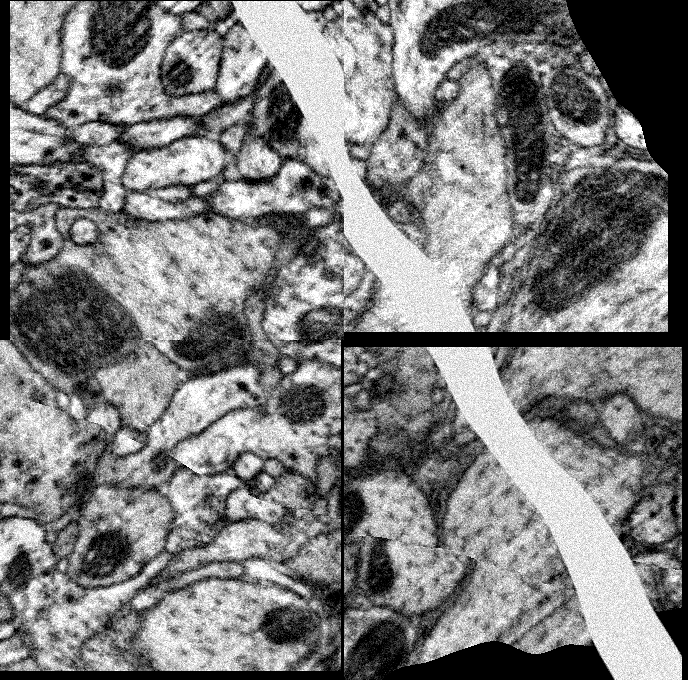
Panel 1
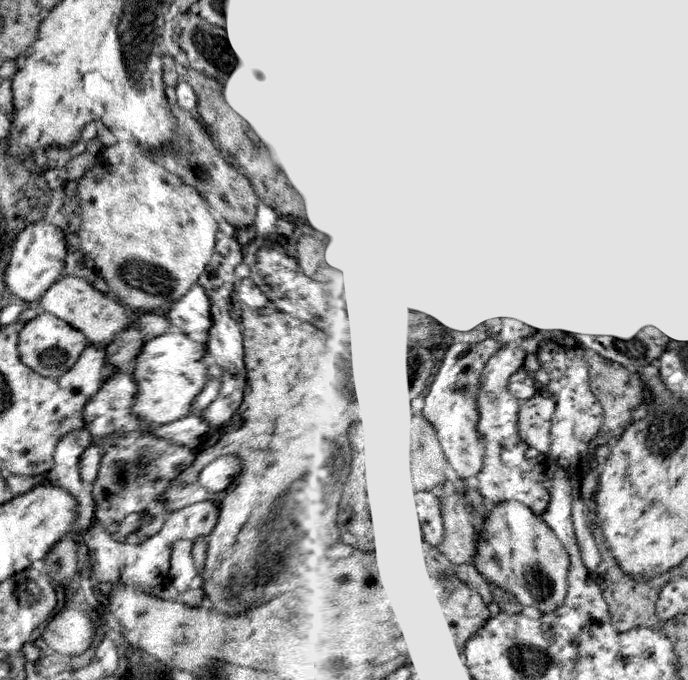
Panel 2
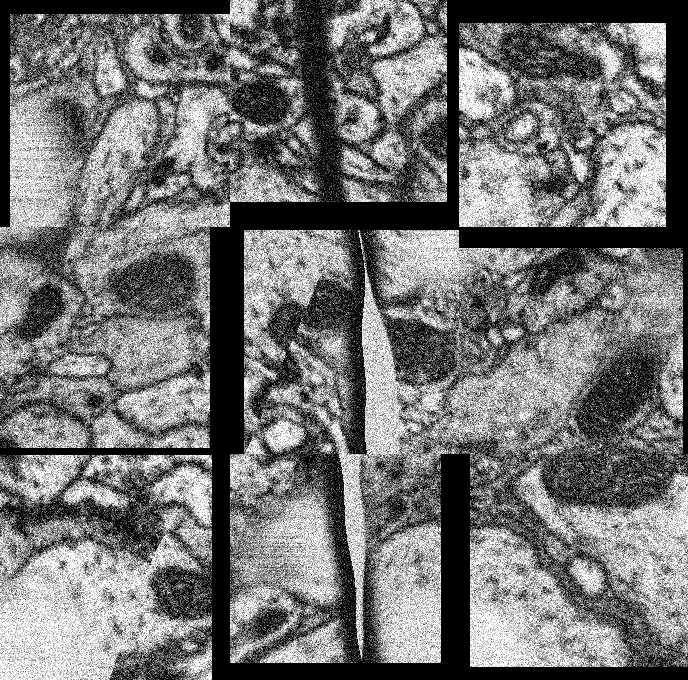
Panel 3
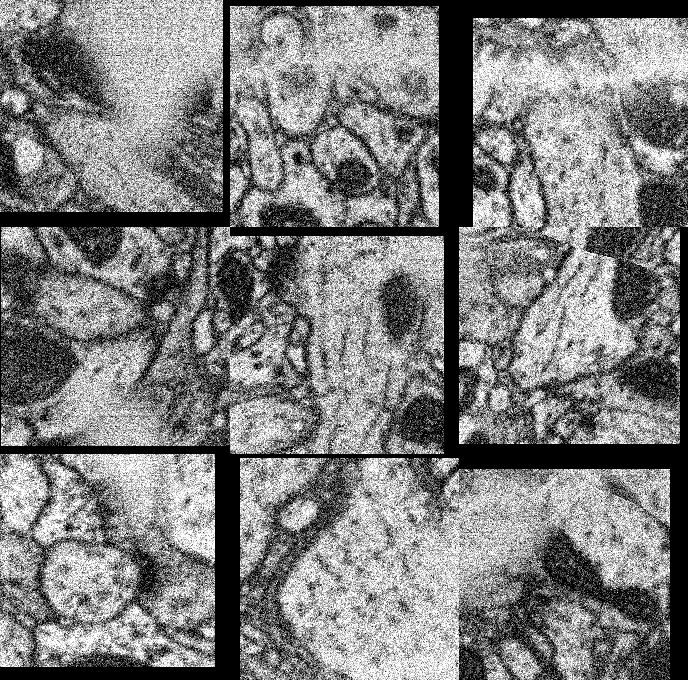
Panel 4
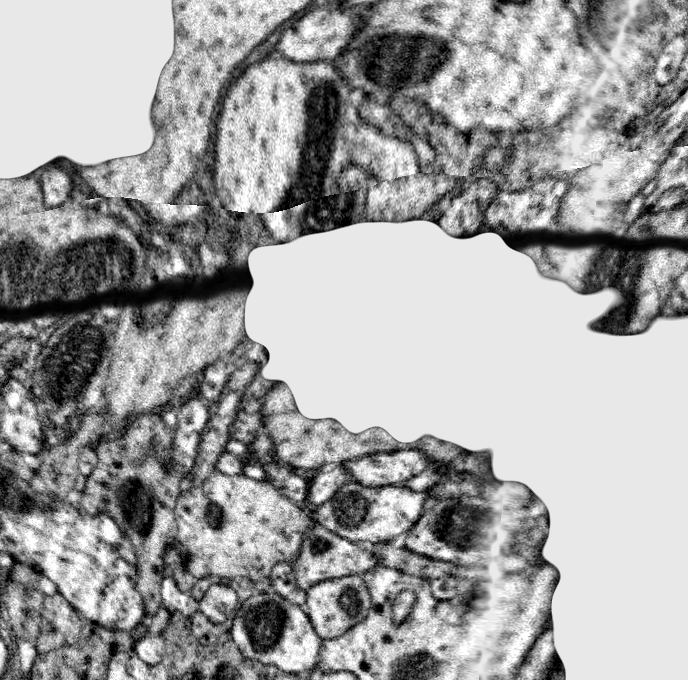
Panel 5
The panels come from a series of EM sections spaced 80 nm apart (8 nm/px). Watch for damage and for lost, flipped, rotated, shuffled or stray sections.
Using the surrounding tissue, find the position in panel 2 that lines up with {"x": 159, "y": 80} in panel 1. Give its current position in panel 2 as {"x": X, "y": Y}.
{"x": 44, "y": 375}

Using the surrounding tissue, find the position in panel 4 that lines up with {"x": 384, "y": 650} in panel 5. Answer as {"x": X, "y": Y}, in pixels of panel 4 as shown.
{"x": 318, "y": 217}

